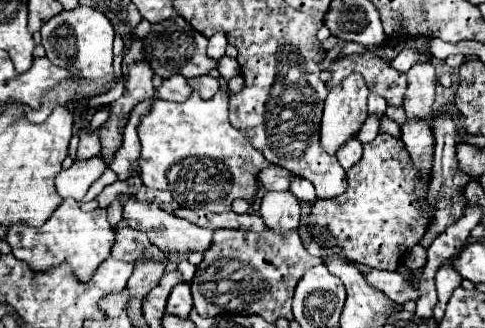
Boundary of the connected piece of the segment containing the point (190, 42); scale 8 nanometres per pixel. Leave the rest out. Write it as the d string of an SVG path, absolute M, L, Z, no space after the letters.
M173 17L167 19L165 23L153 25L151 33L145 37L145 59L151 63L153 71L163 79L177 73L183 77L199 77L207 75L213 67L217 67L217 63L207 57L205 47L207 47L207 37L195 31L183 17Z

